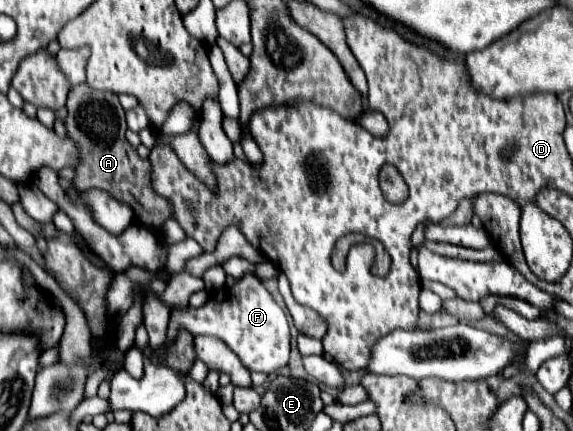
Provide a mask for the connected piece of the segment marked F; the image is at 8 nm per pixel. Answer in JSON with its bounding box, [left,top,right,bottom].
[144,275,290,375]

